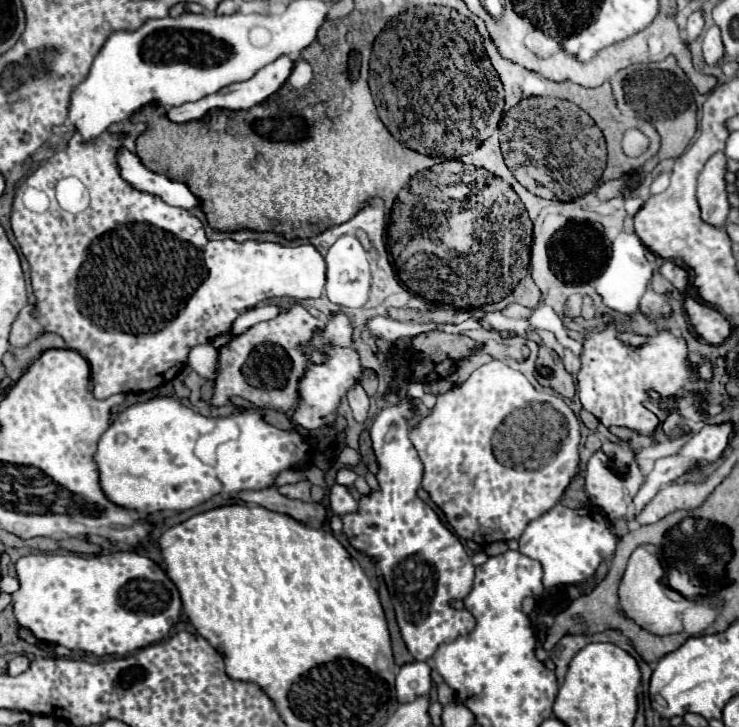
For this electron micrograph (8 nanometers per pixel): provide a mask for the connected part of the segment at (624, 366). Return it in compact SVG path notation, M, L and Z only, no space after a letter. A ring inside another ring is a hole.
M603 314L607 324L605 330L593 332L583 340L581 350L581 370L577 372L577 394L587 412L591 412L605 428L625 426L633 432L653 436L659 428L661 420L645 408L643 402L651 400L649 390L655 390L661 400L681 402L687 398L687 384L713 378L713 364L709 360L689 362L687 358L687 342L681 336L671 334L669 330L657 332L655 336L647 336L641 346L623 344L617 334L617 326L613 324L611 314Z

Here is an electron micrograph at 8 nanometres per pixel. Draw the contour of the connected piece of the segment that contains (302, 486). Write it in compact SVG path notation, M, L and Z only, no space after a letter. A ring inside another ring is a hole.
M301 480L297 484L285 484L285 486L279 486L279 492L287 498L297 498L297 500L309 500L309 494L311 494L311 482L309 480Z

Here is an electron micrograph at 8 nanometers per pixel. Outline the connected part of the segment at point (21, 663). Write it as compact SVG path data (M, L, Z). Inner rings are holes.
M15 656L9 664L7 664L7 674L9 676L17 676L21 672L25 672L29 668L29 660L25 656Z

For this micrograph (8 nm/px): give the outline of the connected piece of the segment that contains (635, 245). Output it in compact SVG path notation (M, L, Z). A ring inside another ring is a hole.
M621 232L611 246L611 258L607 268L603 270L603 274L594 280L594 286L597 286L597 293L600 295L602 303L619 312L619 314L633 314L639 306L641 296L647 290L647 284L653 276L653 264L647 260L647 248L641 244L641 240L637 238L637 234L627 234ZM637 264L639 264L639 276L637 276ZM637 278L637 294L629 294L629 282Z

